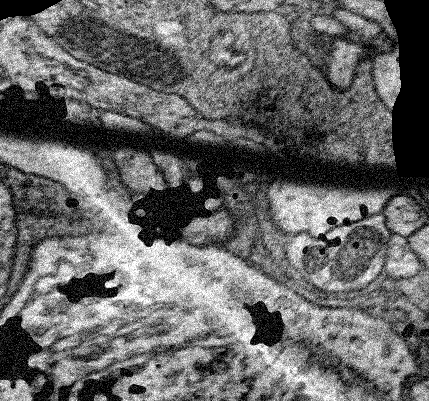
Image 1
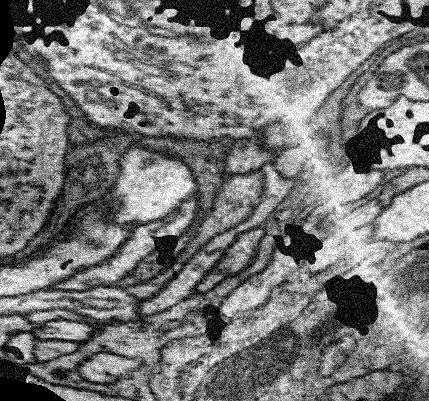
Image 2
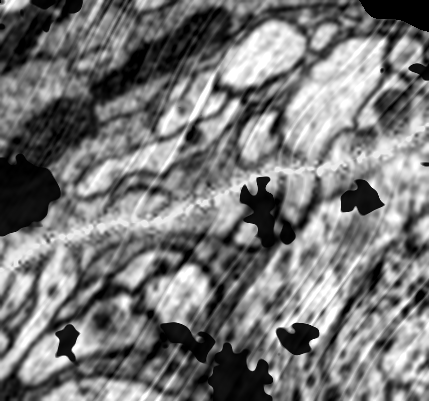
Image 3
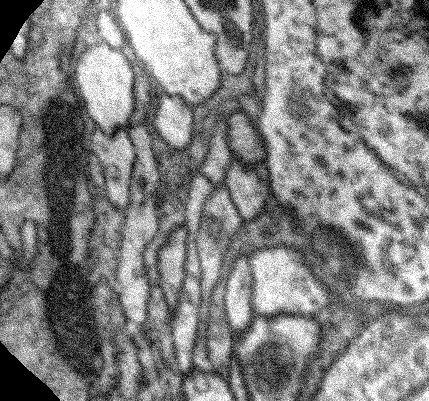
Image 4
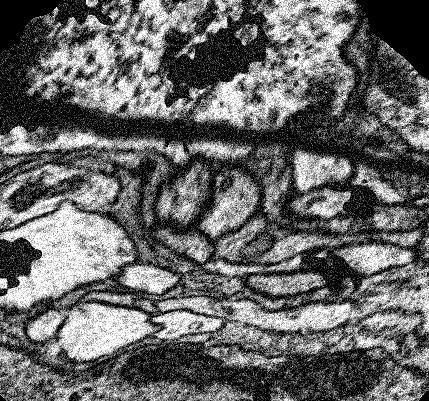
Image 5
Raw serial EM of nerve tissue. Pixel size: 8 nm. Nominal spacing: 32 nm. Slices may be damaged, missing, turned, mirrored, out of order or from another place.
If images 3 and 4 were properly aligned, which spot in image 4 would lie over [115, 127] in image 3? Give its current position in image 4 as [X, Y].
[96, 253]

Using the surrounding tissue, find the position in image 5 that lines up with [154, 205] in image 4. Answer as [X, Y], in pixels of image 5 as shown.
[230, 298]

